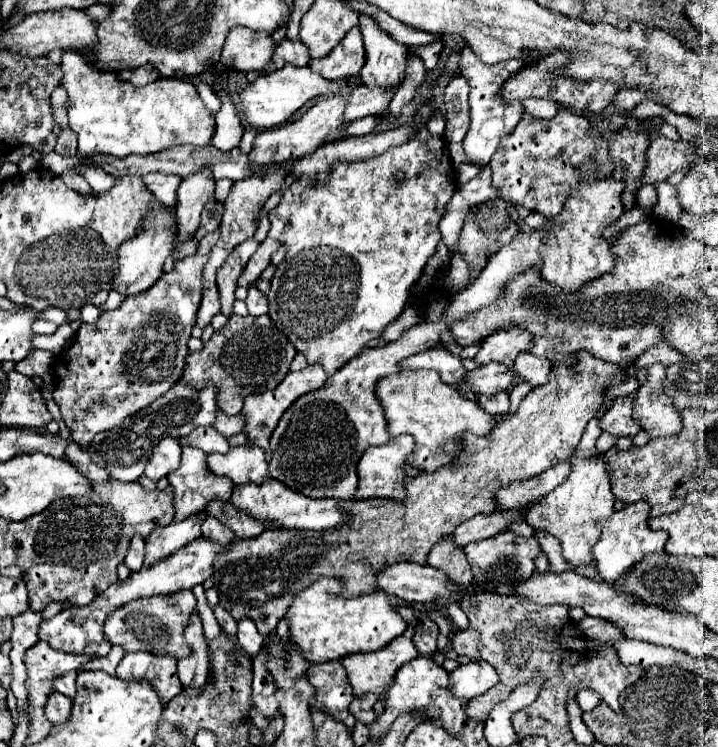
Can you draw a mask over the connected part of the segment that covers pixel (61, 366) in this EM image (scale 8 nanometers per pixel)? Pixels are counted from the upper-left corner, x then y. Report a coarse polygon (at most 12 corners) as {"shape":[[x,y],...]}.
{"shape":[[208,255],[54,355],[78,445],[182,377]]}

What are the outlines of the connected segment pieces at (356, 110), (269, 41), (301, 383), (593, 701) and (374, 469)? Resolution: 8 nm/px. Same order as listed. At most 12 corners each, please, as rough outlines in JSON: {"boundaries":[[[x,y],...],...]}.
{"boundaries":[[[352,89],[344,121],[388,109],[396,89]],[[236,27],[222,65],[262,71],[272,59],[272,35]],[[324,369],[290,371],[274,391],[244,399],[246,439],[270,455],[282,413],[324,387]],[[582,690],[576,701],[582,712],[591,711],[600,700],[598,693]],[[410,435],[370,447],[358,463],[356,499],[406,499]]]}

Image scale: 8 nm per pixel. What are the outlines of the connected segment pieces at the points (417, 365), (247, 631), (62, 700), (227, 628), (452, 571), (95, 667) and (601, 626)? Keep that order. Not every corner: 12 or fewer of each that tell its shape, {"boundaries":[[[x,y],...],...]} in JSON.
{"boundaries":[[[444,349],[412,355],[404,367],[438,371],[448,385],[466,375],[460,357]],[[250,619],[238,621],[240,649],[252,659],[264,637]],[[52,691],[44,715],[52,723],[70,717],[72,699]],[[220,605],[214,607],[222,631],[236,635],[236,619]],[[452,535],[428,553],[428,565],[472,589],[472,571]],[[112,647],[106,657],[90,659],[80,671],[104,671],[114,675],[124,649]],[[580,619],[584,635],[604,643],[624,639],[618,627],[606,619]]]}

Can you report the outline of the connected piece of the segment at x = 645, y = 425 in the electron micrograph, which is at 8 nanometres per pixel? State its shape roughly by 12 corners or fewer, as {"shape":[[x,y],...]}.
{"shape":[[650,365],[634,415],[652,437],[682,429],[680,413],[660,389],[664,365]]}

